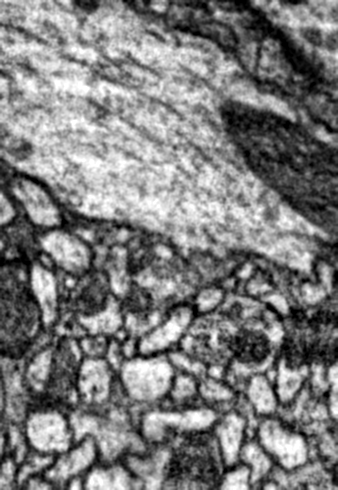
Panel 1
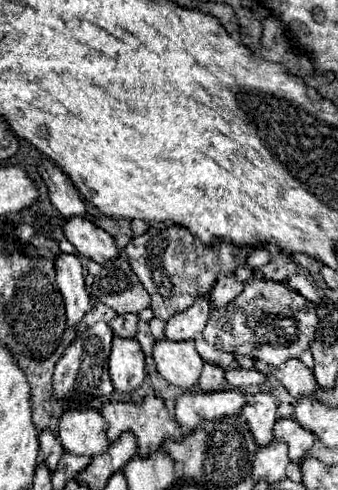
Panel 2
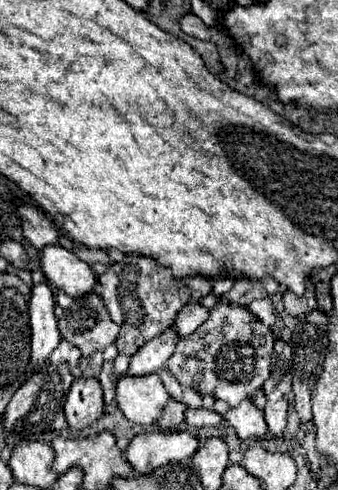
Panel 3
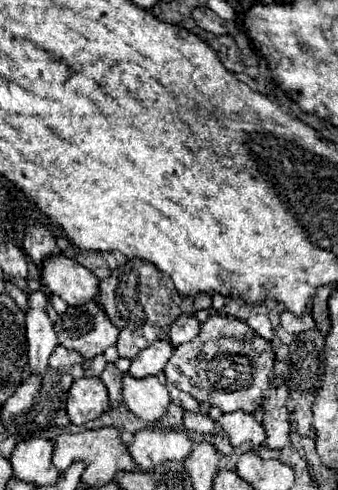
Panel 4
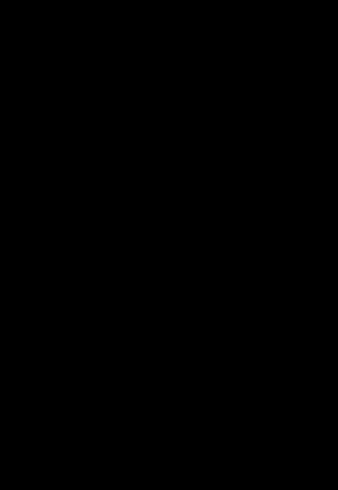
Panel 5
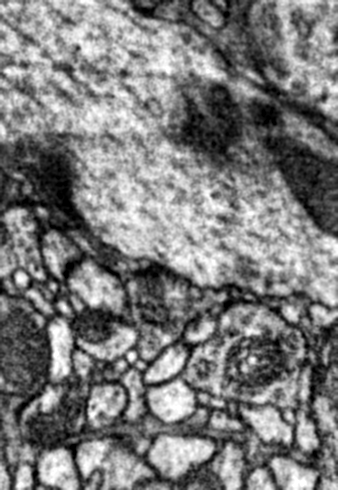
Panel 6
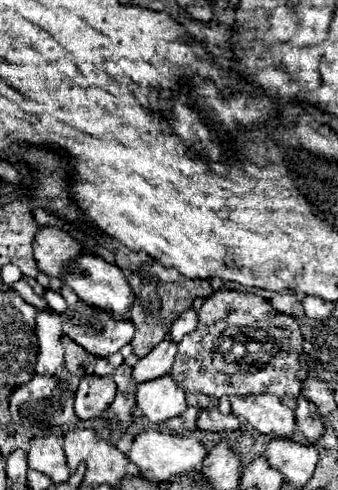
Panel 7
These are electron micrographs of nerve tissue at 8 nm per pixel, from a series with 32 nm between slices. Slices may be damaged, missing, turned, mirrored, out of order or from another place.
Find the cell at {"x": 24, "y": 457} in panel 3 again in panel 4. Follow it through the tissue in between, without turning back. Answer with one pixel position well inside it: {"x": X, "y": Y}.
{"x": 31, "y": 461}

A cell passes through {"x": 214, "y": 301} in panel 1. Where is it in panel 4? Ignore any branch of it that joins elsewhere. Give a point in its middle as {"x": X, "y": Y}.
{"x": 187, "y": 328}

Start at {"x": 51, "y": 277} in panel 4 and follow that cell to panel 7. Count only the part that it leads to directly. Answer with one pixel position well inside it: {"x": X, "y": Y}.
{"x": 105, "y": 286}

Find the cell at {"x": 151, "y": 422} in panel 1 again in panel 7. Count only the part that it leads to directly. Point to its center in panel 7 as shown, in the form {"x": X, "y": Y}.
{"x": 159, "y": 456}

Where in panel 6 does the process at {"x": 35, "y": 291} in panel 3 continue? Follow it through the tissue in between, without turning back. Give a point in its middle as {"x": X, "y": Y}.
{"x": 60, "y": 337}

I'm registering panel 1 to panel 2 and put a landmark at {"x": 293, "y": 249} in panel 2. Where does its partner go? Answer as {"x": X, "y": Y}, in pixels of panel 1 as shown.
{"x": 276, "y": 266}

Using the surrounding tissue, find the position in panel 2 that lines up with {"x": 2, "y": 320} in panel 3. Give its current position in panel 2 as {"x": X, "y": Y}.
{"x": 34, "y": 297}

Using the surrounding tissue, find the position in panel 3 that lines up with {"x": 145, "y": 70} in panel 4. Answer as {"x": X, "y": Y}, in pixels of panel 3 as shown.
{"x": 138, "y": 70}

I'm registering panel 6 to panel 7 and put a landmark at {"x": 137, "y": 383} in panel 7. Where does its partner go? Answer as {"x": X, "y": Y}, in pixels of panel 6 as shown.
{"x": 148, "y": 388}

